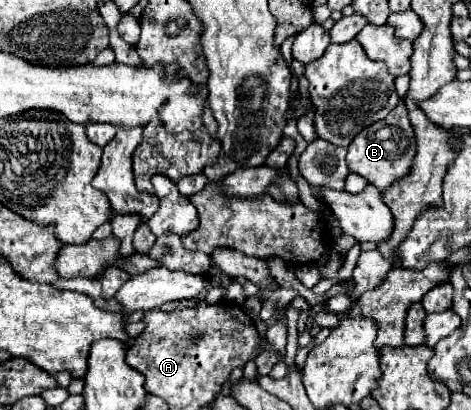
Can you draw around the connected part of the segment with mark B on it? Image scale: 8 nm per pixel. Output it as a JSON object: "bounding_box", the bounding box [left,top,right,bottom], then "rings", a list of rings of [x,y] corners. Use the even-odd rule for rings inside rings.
{"bounding_box":[348,101,416,191],"rings":[[[400,101],[384,119],[380,129],[364,131],[354,137],[354,141],[348,145],[348,169],[360,177],[364,177],[368,183],[376,185],[380,191],[388,189],[392,183],[404,179],[410,173],[412,159],[416,155],[416,137],[414,129],[408,119],[408,109],[404,101]]]}

